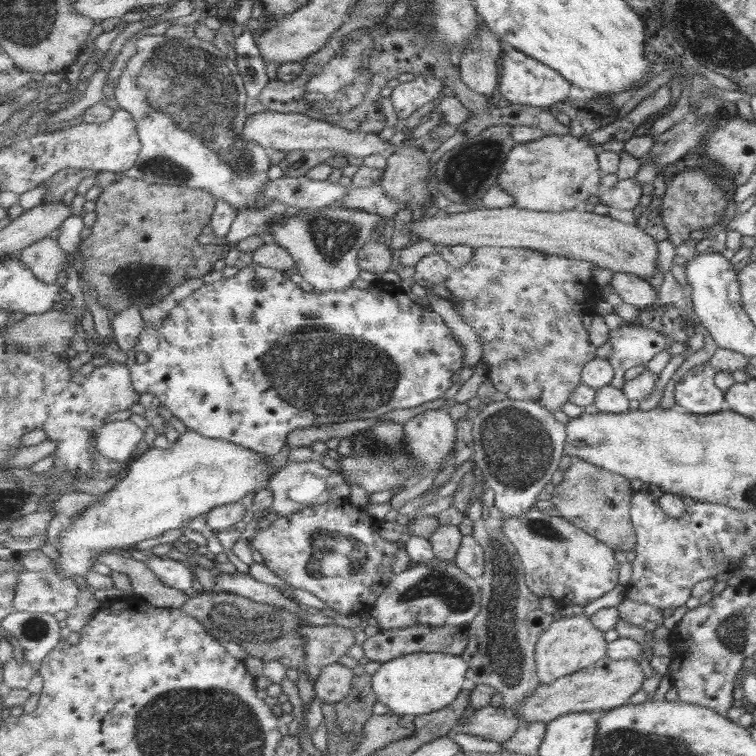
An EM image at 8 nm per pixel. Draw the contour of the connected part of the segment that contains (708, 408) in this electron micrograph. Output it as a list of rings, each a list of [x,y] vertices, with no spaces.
[[[709,362],[689,368],[673,386],[675,408],[693,414],[727,411],[724,392],[713,383],[715,369]]]

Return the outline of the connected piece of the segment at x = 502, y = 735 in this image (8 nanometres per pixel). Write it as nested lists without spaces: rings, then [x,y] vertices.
[[[503,706],[475,709],[470,722],[460,722],[454,732],[482,737],[503,744],[521,727],[520,720],[511,716]]]

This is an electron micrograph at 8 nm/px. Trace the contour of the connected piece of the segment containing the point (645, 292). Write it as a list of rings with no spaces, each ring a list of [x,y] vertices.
[[[626,272],[613,273],[612,280],[615,292],[623,302],[641,309],[657,303],[657,290],[645,279]]]

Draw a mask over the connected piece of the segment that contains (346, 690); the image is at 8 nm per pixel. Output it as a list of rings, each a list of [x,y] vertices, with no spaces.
[[[331,664],[322,670],[321,677],[314,684],[316,699],[334,705],[344,700],[352,692],[353,668],[341,664]]]

